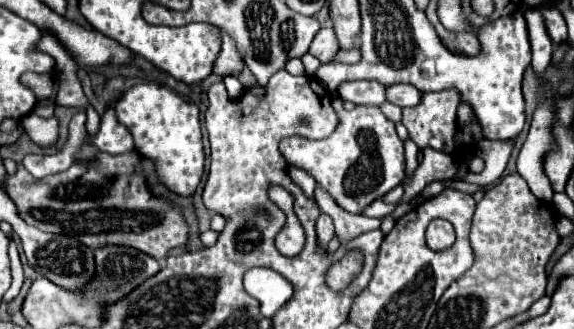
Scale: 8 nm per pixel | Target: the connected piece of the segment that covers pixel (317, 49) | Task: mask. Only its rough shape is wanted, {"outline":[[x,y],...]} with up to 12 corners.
{"outline":[[321,29],[309,47],[321,63],[329,63],[339,43],[333,29]]}

